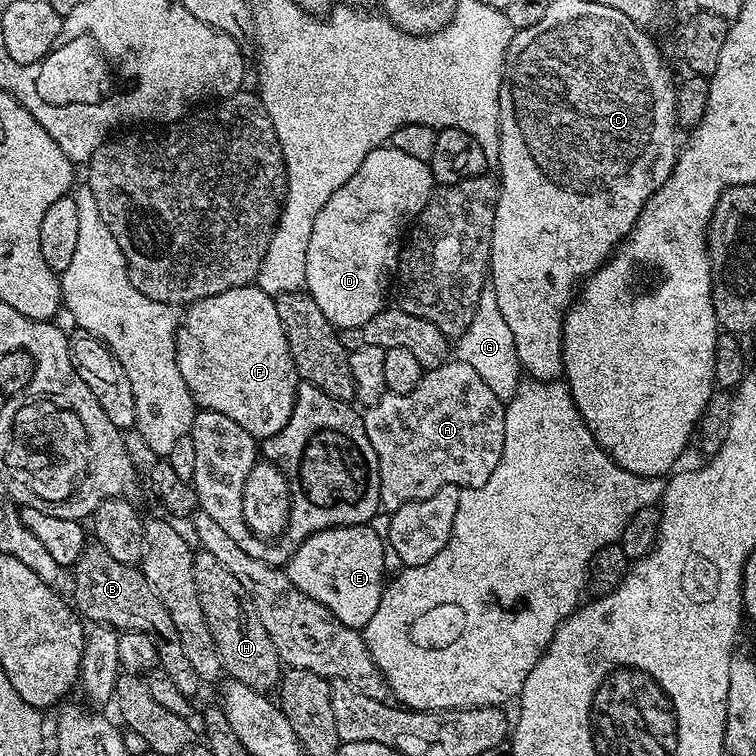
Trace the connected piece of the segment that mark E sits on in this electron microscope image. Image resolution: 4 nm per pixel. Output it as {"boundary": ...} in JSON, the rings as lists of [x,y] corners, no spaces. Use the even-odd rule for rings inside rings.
{"boundary":[[[368,524],[327,528],[302,542],[288,559],[286,571],[302,594],[323,602],[346,626],[360,630],[374,618],[386,587],[384,552],[386,556],[381,533],[379,536]]]}

